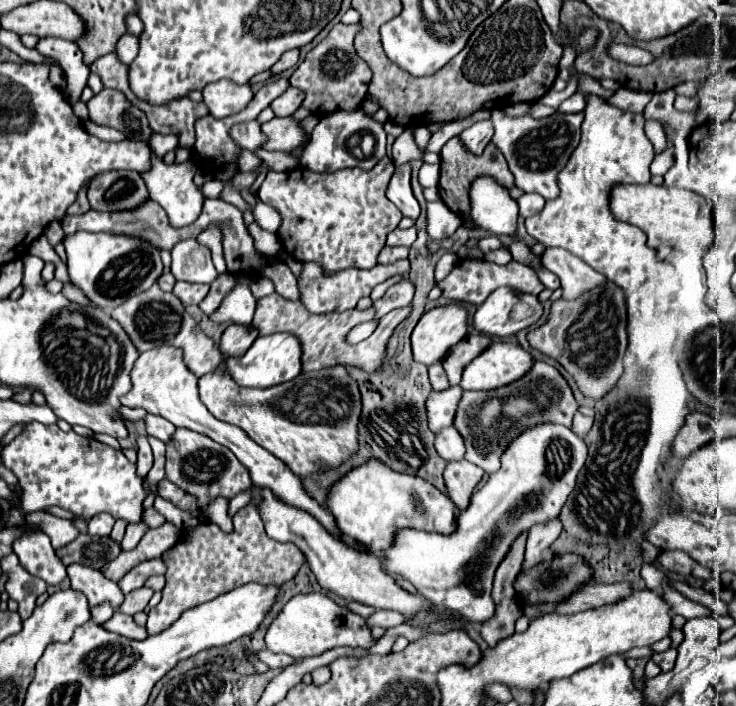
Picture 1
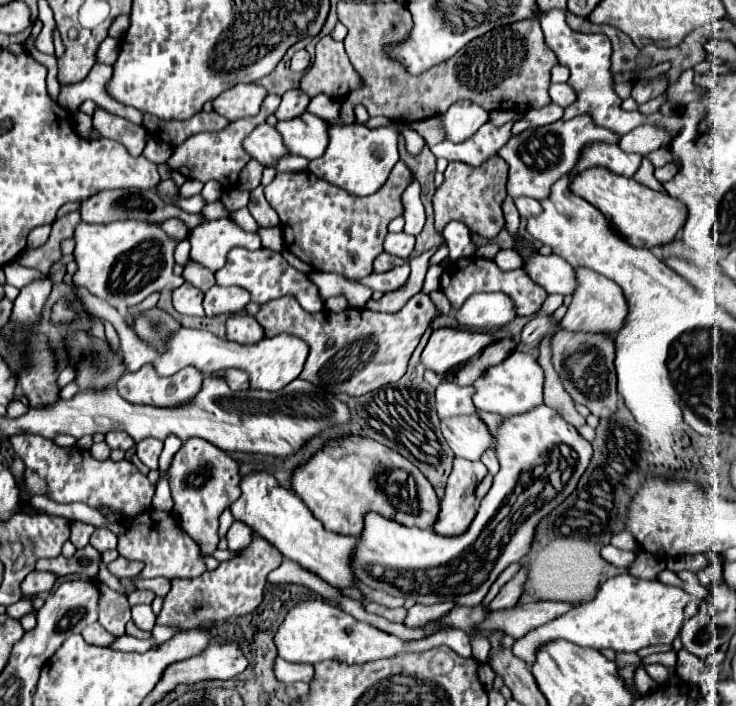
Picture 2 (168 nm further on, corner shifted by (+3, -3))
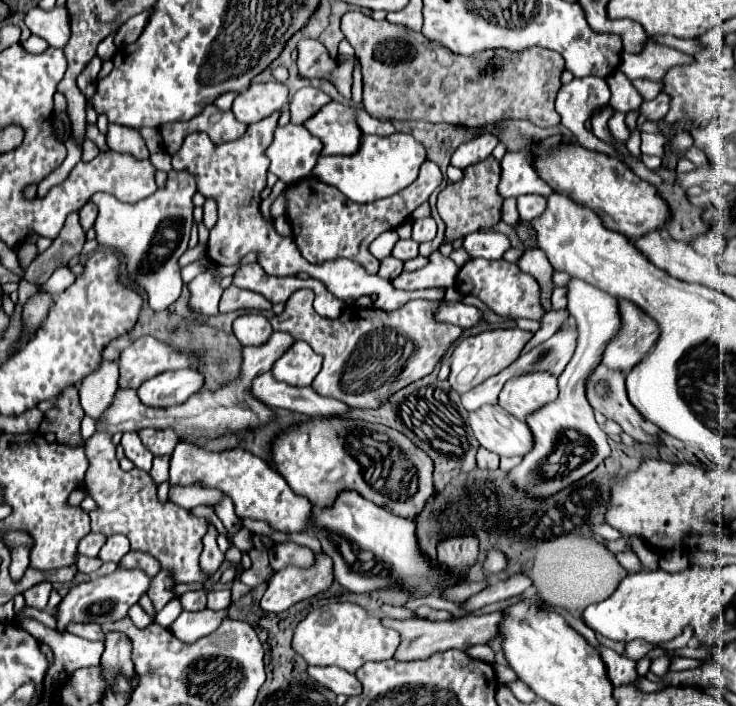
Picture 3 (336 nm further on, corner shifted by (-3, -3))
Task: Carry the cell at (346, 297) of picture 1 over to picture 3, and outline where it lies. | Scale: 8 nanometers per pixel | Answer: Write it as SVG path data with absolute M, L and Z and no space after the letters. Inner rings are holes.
M439 251L431 253L429 265L417 271L401 273L399 277L391 279L391 285L395 289L415 291L415 289L429 289L429 287L453 287L459 267L449 259L443 257Z

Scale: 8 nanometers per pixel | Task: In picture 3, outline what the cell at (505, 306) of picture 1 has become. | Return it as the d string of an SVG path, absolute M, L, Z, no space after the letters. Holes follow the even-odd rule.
M445 301L437 311L437 319L459 325L461 329L467 329L467 327L475 327L483 319L483 311L461 301L457 303Z

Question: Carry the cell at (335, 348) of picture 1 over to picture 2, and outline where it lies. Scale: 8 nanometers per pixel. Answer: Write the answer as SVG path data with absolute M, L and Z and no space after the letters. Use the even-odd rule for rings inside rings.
M417 293L413 295L397 313L373 313L369 309L349 309L349 311L341 311L341 313L307 313L303 311L303 307L297 303L295 295L285 295L273 301L263 303L261 311L255 315L255 319L261 323L261 327L265 329L265 337L275 337L281 333L289 333L295 337L301 337L303 341L309 343L311 353L309 359L305 363L303 373L299 375L305 381L311 381L317 387L323 387L325 391L333 393L333 395L351 395L351 397L361 397L369 391L375 391L383 385L389 383L397 383L409 365L409 359L415 351L415 347L419 345L423 333L427 331L427 327L441 315L441 311L435 307L435 303L431 301L429 295L425 293Z

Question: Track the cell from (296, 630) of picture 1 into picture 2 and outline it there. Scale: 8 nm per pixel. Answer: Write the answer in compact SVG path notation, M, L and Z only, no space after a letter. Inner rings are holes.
M303 601L295 605L285 621L281 623L277 635L275 635L275 645L279 649L279 657L291 663L321 663L327 659L337 659L337 661L347 661L347 663L367 663L375 659L385 659L393 657L403 651L419 651L423 645L421 641L413 643L403 643L401 639L377 631L373 625L357 621L349 613L345 613L341 607L329 605L325 601Z

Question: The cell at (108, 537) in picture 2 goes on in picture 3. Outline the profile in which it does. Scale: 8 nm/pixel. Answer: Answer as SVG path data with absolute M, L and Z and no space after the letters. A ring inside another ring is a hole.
M111 535L107 537L105 545L99 551L99 559L101 561L115 561L119 563L119 559L129 551L129 539L125 535Z

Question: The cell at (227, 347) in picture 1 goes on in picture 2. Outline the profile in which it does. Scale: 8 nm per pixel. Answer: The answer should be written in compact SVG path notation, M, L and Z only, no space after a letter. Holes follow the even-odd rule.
M237 313L227 319L227 337L243 345L253 345L263 339L263 327L257 323L255 317Z

